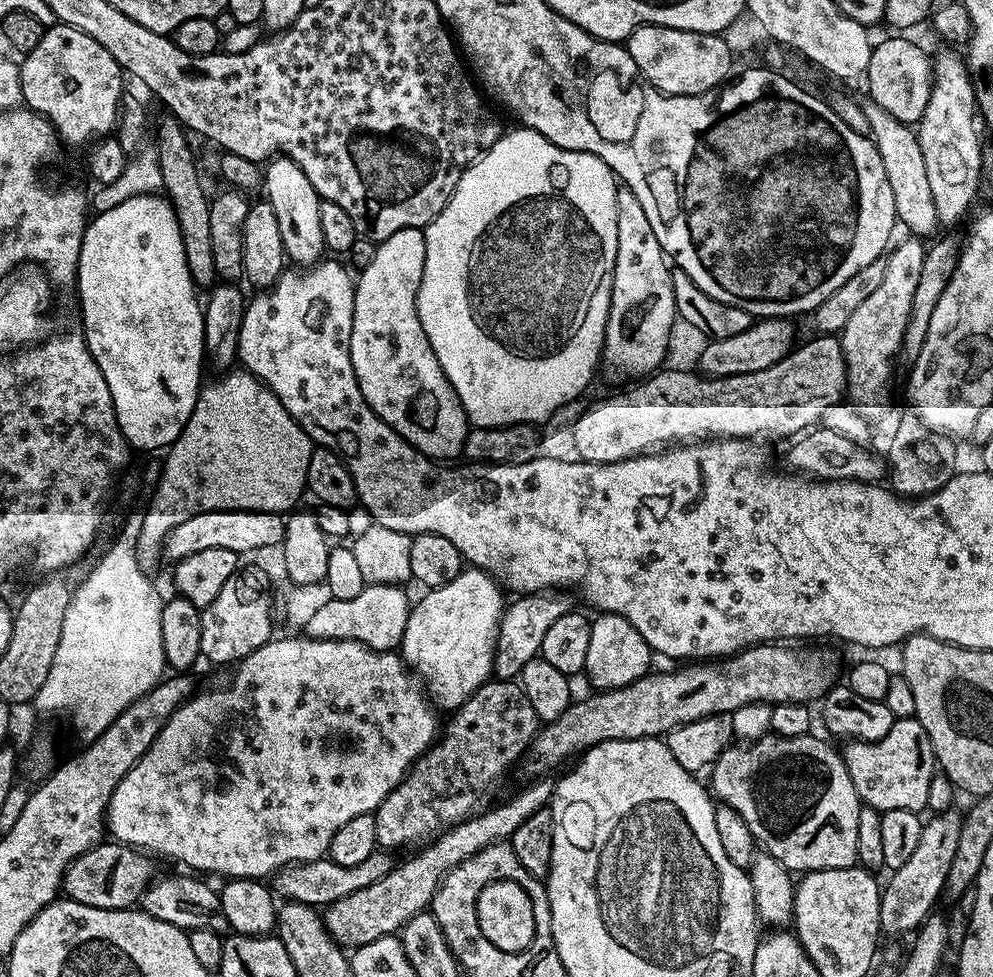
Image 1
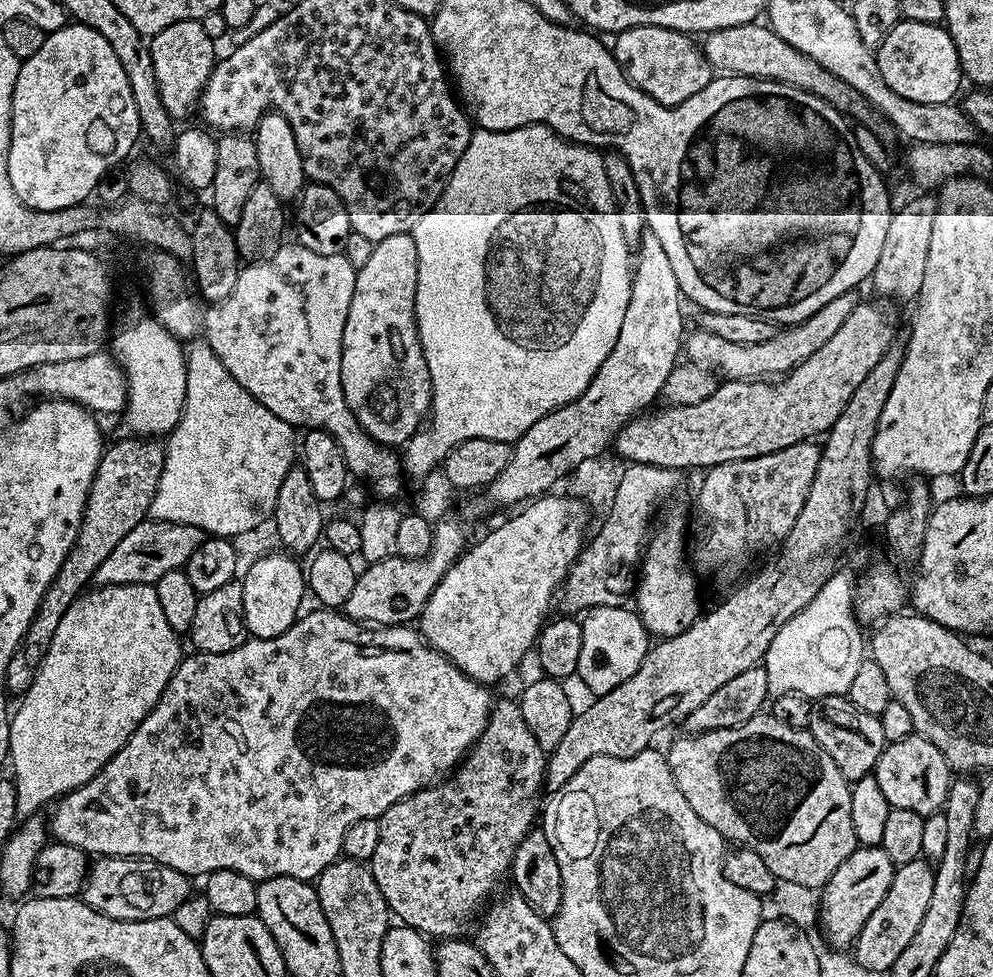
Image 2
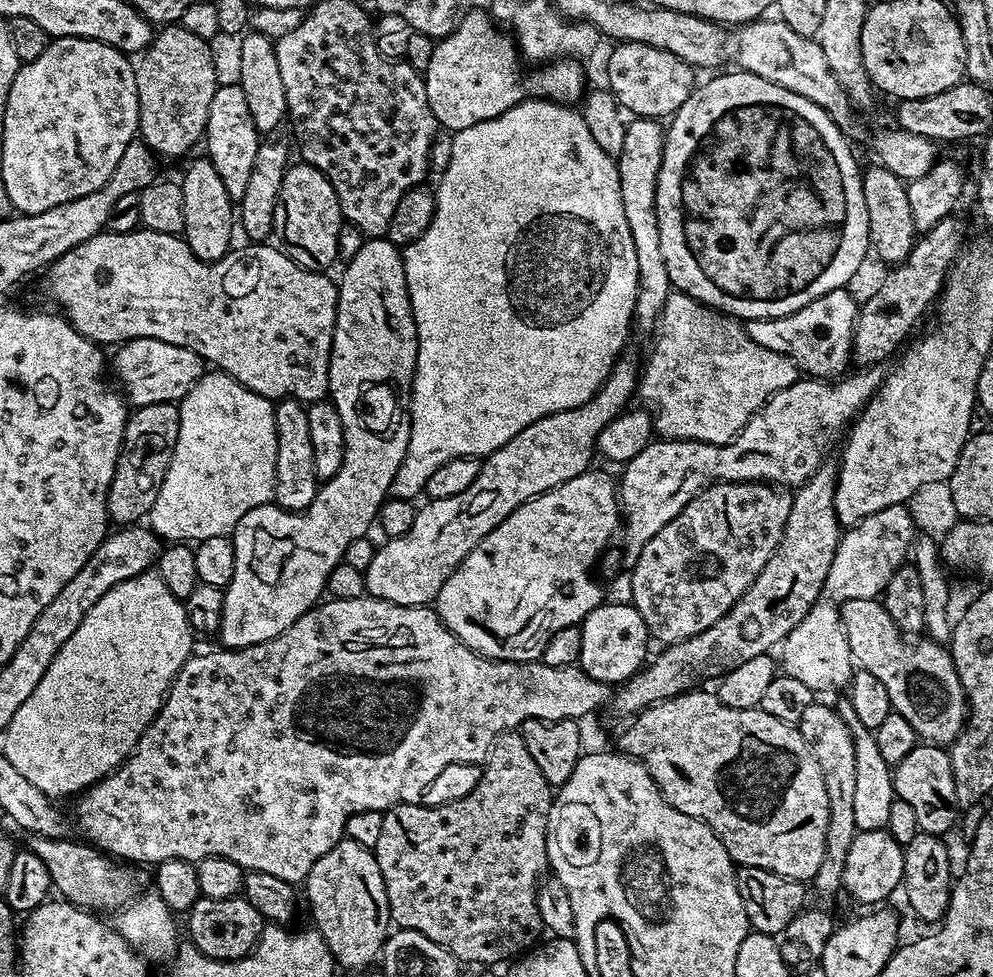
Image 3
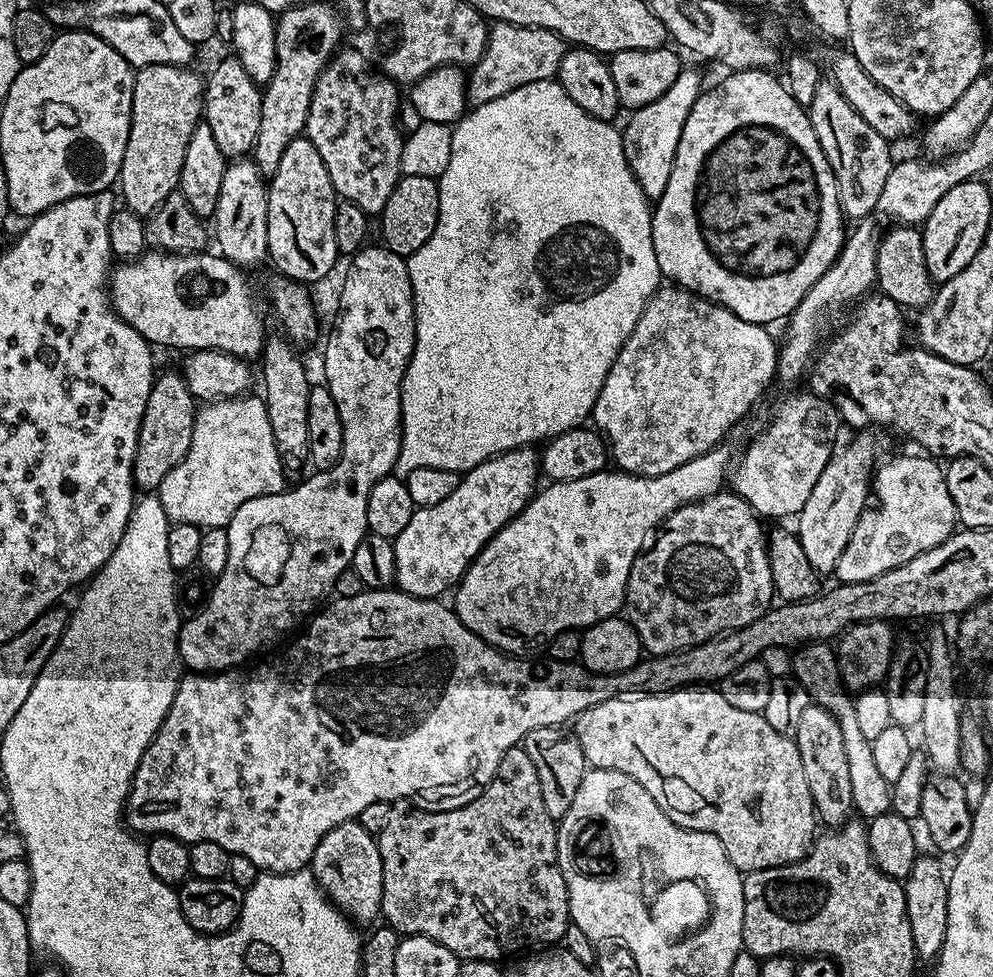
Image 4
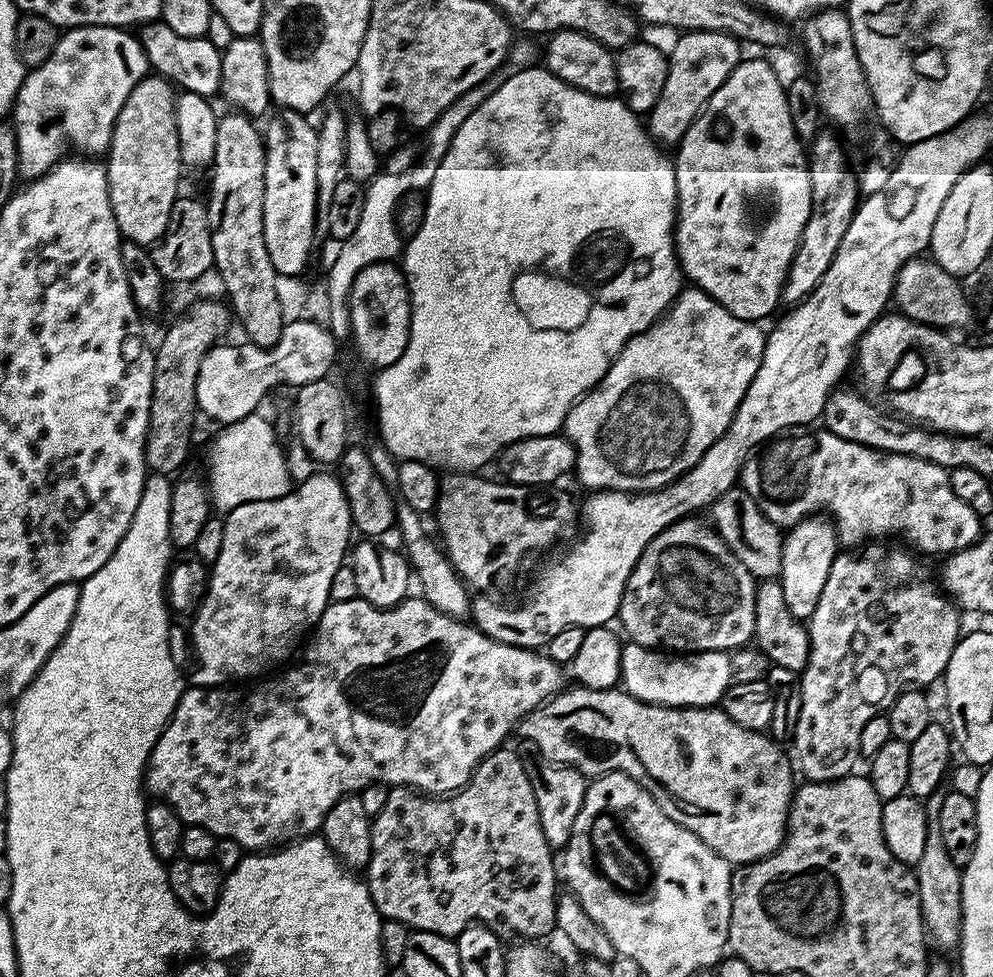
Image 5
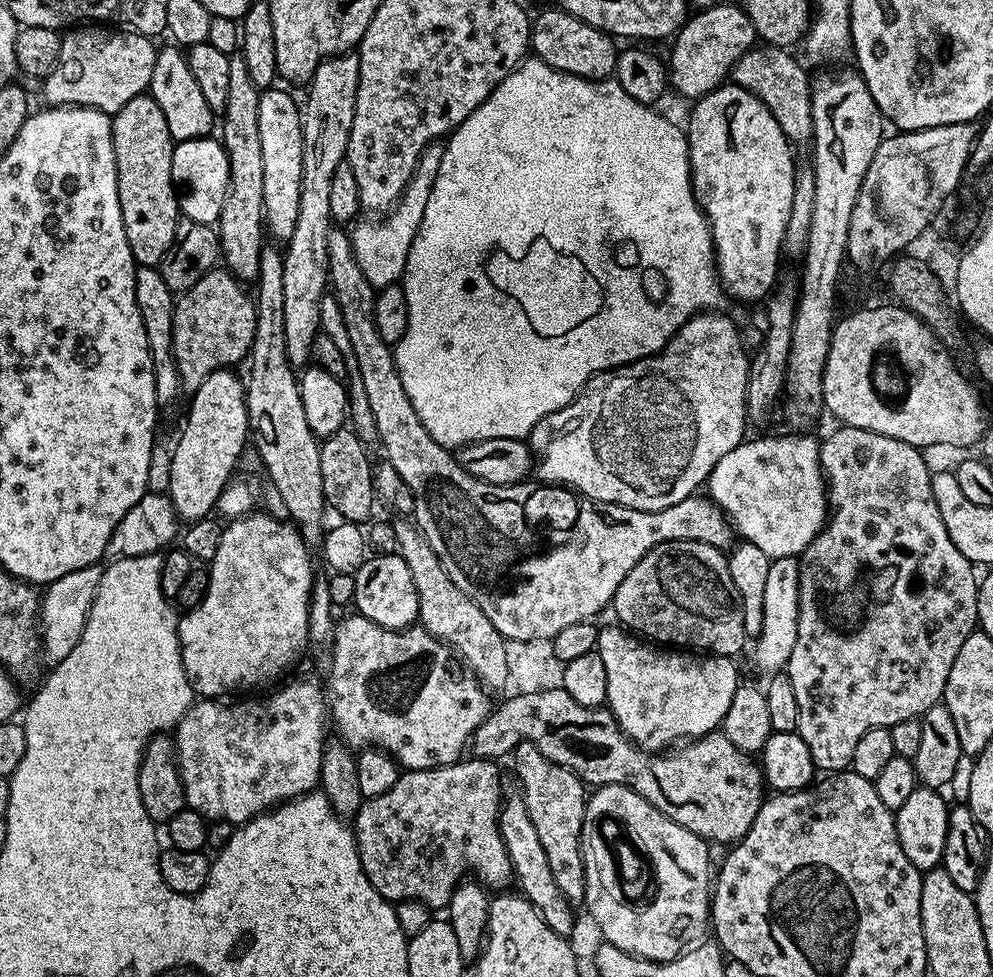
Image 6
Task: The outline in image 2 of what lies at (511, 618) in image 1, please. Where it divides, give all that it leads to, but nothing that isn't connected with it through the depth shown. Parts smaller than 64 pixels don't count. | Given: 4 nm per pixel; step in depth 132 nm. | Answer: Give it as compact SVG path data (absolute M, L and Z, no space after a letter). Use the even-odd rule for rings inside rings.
M649 464L627 465L611 511L603 517L598 532L593 538L591 535L568 568L568 574L558 592L558 608L560 604L561 613L576 616L589 608L625 605L623 594L608 588L608 576L624 562L637 563L641 559L642 549L647 543L653 523L652 516L663 500L675 494L682 482L682 476L679 469Z

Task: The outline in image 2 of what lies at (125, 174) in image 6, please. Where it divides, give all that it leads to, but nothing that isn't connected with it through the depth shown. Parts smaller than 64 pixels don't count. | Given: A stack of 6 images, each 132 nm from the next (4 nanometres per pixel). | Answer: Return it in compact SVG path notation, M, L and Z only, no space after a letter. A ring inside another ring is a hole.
M187 20L174 22L174 26L166 26L166 30L151 37L150 47L154 58L154 78L158 78L158 90L162 94L162 106L166 106L173 121L184 122L180 120L197 111L200 93L217 62L217 41L206 34L203 20Z

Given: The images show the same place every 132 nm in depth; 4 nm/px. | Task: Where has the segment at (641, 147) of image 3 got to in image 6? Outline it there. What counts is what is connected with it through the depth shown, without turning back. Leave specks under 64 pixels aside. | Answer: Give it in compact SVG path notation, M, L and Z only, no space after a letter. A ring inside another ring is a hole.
M721 2L718 6L713 8L702 8L699 9L695 14L689 15L688 19L685 20L680 31L676 33L674 39L671 41L672 44L672 60L670 59L670 84L673 89L677 88L684 96L689 96L689 101L695 102L700 99L700 97L705 96L707 92L713 92L715 88L721 87L729 79L732 68L738 62L738 58L742 58L742 54L746 54L749 50L754 47L757 43L758 37L754 26L750 22L750 18L747 14L742 11L734 2Z

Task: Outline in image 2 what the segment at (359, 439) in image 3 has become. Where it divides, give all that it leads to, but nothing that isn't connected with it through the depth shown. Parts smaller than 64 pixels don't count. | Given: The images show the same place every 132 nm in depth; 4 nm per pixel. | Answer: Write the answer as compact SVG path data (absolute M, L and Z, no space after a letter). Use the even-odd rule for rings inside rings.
M407 232L390 234L390 238L375 241L366 266L356 270L354 298L350 298L346 330L342 334L342 390L346 394L348 409L370 438L389 446L403 445L417 435L432 407L430 370L426 366L420 332L416 329L417 286L418 250L412 235ZM291 555L264 556L256 560L242 576L244 593L244 621L248 627L249 637L265 640L282 634L301 615L300 603L306 597L306 572L299 564L299 559Z

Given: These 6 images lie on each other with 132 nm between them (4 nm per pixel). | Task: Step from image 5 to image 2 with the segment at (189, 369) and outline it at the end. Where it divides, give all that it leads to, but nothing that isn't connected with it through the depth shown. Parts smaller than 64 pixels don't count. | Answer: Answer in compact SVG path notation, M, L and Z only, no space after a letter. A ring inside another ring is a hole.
M156 438L128 439L132 440L120 440L105 447L88 491L78 538L74 538L70 554L66 554L58 574L54 574L26 630L24 641L18 646L14 658L10 658L3 685L9 693L23 694L31 686L46 650L50 650L50 642L54 638L54 630L58 630L58 622L62 622L62 614L66 614L70 605L80 599L88 580L90 582L95 577L98 566L102 566L110 550L114 550L114 546L118 546L118 542L122 542L122 538L126 538L134 526L149 519L150 502L154 502L158 478L162 478L165 445Z

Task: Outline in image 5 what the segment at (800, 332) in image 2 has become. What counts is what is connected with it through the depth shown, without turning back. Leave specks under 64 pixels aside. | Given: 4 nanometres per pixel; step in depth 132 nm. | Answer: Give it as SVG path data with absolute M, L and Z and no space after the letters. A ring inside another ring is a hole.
M688 286L676 295L676 300L660 319L655 320L645 332L630 337L614 358L606 375L572 407L570 414L564 419L563 435L567 436L576 448L575 475L580 475L581 482L588 487L588 490L655 492L658 488L667 488L682 474L686 474L692 469L700 461L702 454L706 454L706 450L710 450L710 446L714 446L714 442L718 442L718 438L722 438L722 434L726 430L726 426L730 426L746 390L750 390L750 382L754 382L754 374L758 374L758 366L762 362L766 339L765 329L762 330L760 327L759 323L743 320L730 314L730 310L726 310L714 298L707 296L702 289Z

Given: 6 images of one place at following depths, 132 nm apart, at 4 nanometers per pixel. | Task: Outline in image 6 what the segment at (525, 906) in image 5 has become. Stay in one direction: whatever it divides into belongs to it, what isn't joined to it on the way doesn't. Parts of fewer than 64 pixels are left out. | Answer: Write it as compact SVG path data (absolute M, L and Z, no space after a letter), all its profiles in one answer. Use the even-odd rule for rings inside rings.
M461 758L456 761L454 764L447 764L446 766L442 766L441 768L423 768L422 770L404 770L401 771L400 777L398 778L398 782L394 782L394 786L390 786L390 790L386 790L386 794L378 794L377 796L370 796L365 799L364 803L361 804L360 808L357 810L356 815L354 817L354 835L356 838L356 849L360 852L360 861L362 862L362 866L366 870L366 878L370 878L370 886L374 886L374 890L378 890L378 894L382 894L382 898L384 900L391 900L393 902L399 902L402 900L417 900L418 902L422 902L428 907L429 910L437 910L436 908L440 908L440 910L447 909L448 903L450 902L450 898L455 894L458 885L465 879L464 876L467 872L473 872L475 879L477 881L483 882L489 889L492 888L500 888L496 890L504 890L507 884L510 884L510 881L513 879L512 874L512 863L510 862L510 858L506 854L506 846L502 842L502 834L500 833L500 806L502 803L502 791L500 792L500 767L501 765L494 760L482 760L475 758Z

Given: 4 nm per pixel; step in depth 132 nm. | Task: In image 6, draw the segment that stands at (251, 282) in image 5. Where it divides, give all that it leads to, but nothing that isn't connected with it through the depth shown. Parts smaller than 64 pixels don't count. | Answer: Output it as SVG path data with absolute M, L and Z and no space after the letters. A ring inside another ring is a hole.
M239 54L229 56L228 61L230 62L230 86L226 93L222 123L218 128L230 162L228 193L218 221L220 250L223 263L230 269L232 275L241 281L252 282L258 274L260 254L266 242L264 195L262 194L265 172L262 167L262 141L258 139L258 102L261 89L256 88L254 82L250 82L250 74L246 74L246 62Z

